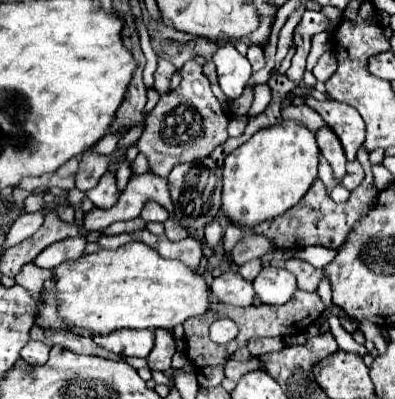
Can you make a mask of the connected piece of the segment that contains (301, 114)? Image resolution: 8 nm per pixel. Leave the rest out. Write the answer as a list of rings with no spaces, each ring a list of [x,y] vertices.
[[[302,104],[302,106],[286,106],[282,110],[282,118],[290,118],[290,120],[296,120],[296,122],[302,122],[308,130],[312,132],[318,132],[318,128],[324,126],[324,120],[320,114],[316,114],[310,106]]]

